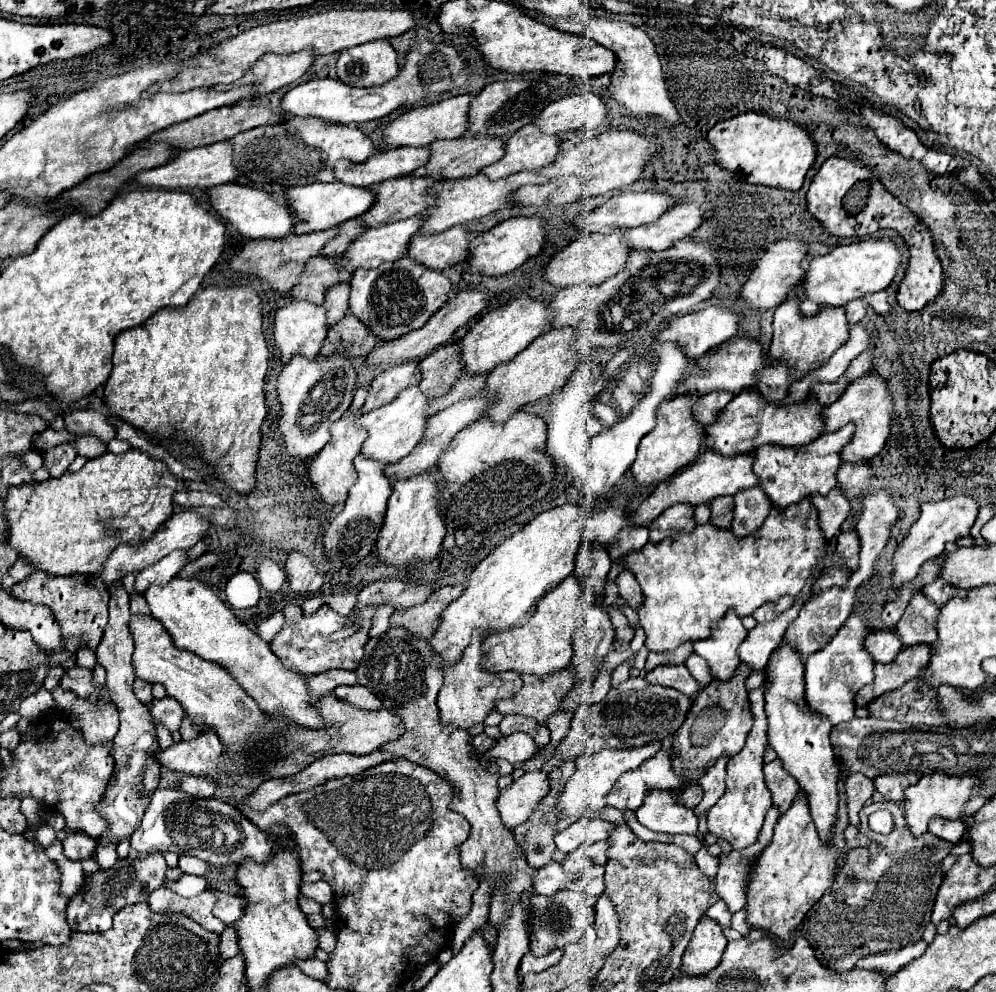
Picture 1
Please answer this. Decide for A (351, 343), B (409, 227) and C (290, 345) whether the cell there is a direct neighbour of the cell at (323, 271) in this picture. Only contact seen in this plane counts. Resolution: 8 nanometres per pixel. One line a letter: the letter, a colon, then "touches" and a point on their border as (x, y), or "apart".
A: apart
B: touches (345, 267)
C: touches (307, 301)

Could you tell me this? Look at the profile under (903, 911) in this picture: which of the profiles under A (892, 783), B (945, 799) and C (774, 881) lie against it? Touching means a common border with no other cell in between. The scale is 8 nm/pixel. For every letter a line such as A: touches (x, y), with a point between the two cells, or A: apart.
A: touches (892, 801)
B: touches (907, 824)
C: touches (819, 899)

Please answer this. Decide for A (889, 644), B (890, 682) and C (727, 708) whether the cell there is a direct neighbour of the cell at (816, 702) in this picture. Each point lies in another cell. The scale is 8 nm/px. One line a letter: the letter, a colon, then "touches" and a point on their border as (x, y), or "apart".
A: touches (867, 650)
B: touches (865, 684)
C: apart

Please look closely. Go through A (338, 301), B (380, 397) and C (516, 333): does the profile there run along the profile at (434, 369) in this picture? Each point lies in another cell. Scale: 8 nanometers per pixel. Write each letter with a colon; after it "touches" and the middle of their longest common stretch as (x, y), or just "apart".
A: apart
B: touches (420, 370)
C: touches (460, 358)

